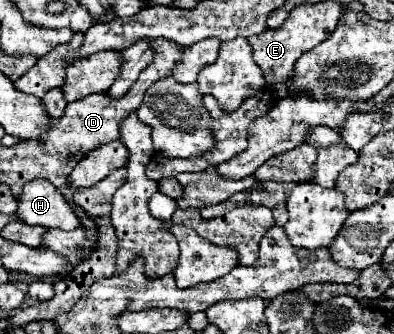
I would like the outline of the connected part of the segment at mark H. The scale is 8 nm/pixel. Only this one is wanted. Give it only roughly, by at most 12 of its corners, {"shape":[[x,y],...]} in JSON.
{"shape":[[49,180],[17,198],[17,216],[47,230],[79,228],[71,204]]}

